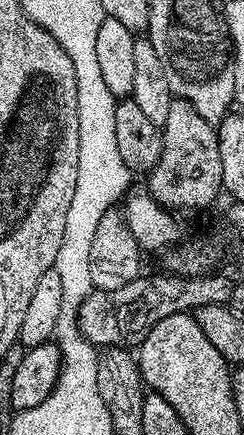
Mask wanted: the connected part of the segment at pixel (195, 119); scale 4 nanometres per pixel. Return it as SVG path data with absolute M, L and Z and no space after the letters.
M172 98L169 117L161 128L163 148L161 161L149 172L151 186L149 192L162 207L169 212L199 211L207 207L221 195L221 153L219 152L219 132L189 101Z

